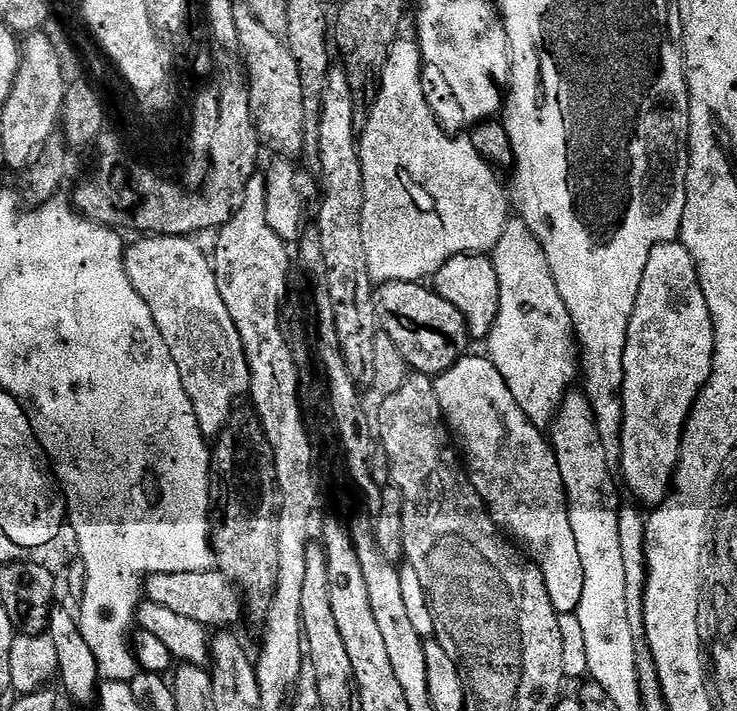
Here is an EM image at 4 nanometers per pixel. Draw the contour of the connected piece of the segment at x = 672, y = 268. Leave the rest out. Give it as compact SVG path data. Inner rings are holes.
M673 242L670 244L659 244L650 250L650 258L646 258L646 270L642 274L642 286L638 286L638 298L634 302L634 314L630 318L630 326L626 334L626 350L624 351L624 381L620 391L620 405L622 406L622 426L620 427L620 468L618 464L618 476L628 487L628 492L633 496L635 503L640 506L659 506L667 498L670 489L674 484L676 474L676 463L680 461L680 447L684 437L684 427L688 424L688 415L692 413L692 407L700 397L700 391L706 386L706 382L712 373L712 363L714 362L714 346L716 345L716 331L712 325L712 315L706 306L706 294L700 285L700 279L696 273L694 262L690 254L684 249L683 243Z

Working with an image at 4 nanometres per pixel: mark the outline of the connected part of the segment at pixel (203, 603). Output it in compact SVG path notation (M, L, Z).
M218 570L207 572L152 572L143 577L142 592L147 600L158 606L166 606L166 610L174 610L174 614L182 614L182 618L190 618L193 622L204 625L209 630L228 630L240 620L242 612L242 593L233 581L224 577Z

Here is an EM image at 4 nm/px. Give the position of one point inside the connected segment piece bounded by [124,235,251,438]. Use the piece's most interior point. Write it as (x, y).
(171, 274)

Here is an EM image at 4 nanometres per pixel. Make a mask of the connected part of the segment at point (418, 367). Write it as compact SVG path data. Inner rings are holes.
M414 280L383 281L375 289L376 318L383 335L388 336L390 342L394 342L394 346L398 346L409 369L413 373L435 378L453 368L466 355L469 351L470 337L466 322L462 314L458 314L457 308L450 306L450 302L446 302L446 298L442 298L431 287L423 288L424 286L423 283Z

